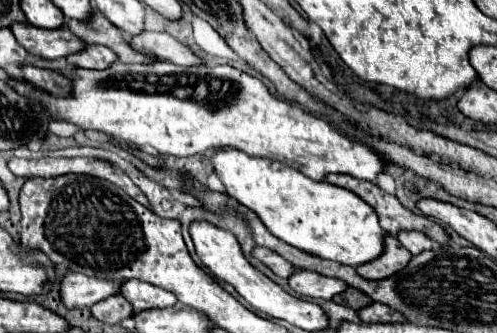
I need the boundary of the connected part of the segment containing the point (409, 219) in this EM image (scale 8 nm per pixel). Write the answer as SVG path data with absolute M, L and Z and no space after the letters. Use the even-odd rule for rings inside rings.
M330 173L330 175L326 175L326 181L332 185L350 189L360 199L364 199L370 207L374 207L382 229L388 231L390 235L396 235L402 229L414 229L414 231L426 233L432 241L438 241L438 243L444 243L448 239L448 233L444 231L444 227L440 223L432 221L426 215L412 213L394 195L382 191L378 185L374 185L370 181L362 181L362 179L350 177L350 175L342 175L342 173Z

